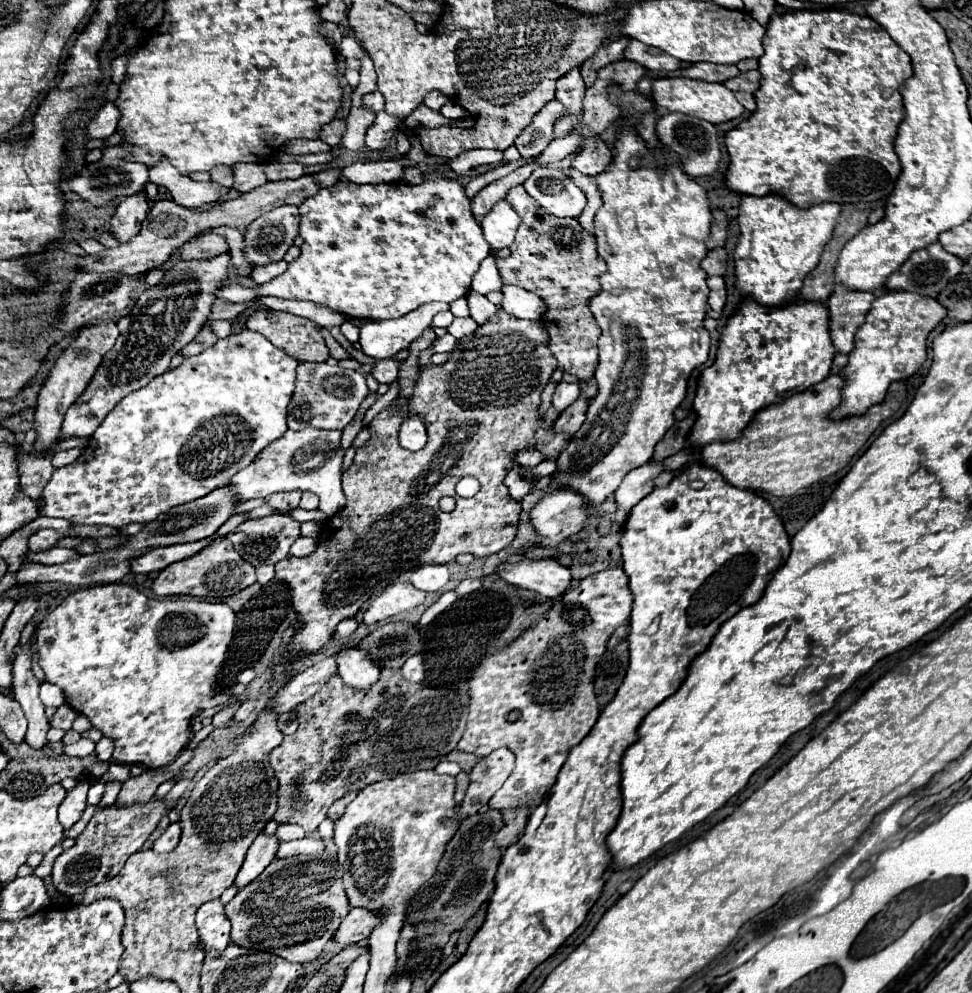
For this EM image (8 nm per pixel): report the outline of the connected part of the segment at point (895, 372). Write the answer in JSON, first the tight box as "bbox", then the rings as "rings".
{"bbox":[832,290,946,418],"rings":[[[886,290],[876,298],[866,314],[866,322],[856,332],[850,360],[840,372],[846,376],[846,386],[842,388],[842,402],[832,412],[832,418],[864,414],[868,406],[884,400],[890,382],[912,376],[926,360],[928,334],[940,320],[944,320],[944,316],[946,308],[932,296],[906,290]]]}

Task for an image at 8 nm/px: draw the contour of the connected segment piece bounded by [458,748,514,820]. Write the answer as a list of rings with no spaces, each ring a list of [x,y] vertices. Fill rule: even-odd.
[[[498,748],[478,760],[478,764],[470,772],[470,784],[458,808],[460,820],[466,820],[490,802],[490,798],[500,790],[500,786],[512,772],[512,766],[514,754],[508,748]]]

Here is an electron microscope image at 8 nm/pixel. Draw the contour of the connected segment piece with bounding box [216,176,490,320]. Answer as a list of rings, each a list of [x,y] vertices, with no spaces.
[[[434,176],[430,180],[424,180],[422,184],[406,184],[406,182],[394,182],[394,184],[352,184],[352,182],[336,182],[330,188],[322,188],[318,190],[314,196],[306,198],[300,204],[300,236],[304,238],[302,244],[302,252],[300,256],[288,264],[288,270],[280,276],[276,276],[274,280],[260,284],[260,286],[240,286],[240,284],[226,284],[222,286],[216,296],[220,300],[232,302],[232,304],[244,304],[254,300],[256,296],[276,296],[276,298],[284,298],[284,300],[310,300],[322,306],[328,306],[340,314],[344,314],[346,318],[356,318],[356,320],[390,320],[390,318],[400,318],[412,310],[416,310],[422,304],[428,302],[454,302],[462,296],[466,296],[470,292],[470,282],[474,272],[478,270],[480,262],[490,254],[490,246],[482,234],[482,228],[472,212],[472,198],[468,198],[466,194],[466,186],[460,182],[460,178],[448,178],[448,176]]]

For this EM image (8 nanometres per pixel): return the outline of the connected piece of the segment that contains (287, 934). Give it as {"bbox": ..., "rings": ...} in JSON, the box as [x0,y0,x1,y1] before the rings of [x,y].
{"bbox":[226,852,348,962],"rings":[[[330,852],[272,860],[264,874],[226,904],[226,916],[232,922],[230,942],[248,950],[266,950],[288,962],[316,960],[348,914],[348,896],[340,882],[342,872],[336,854]]]}

